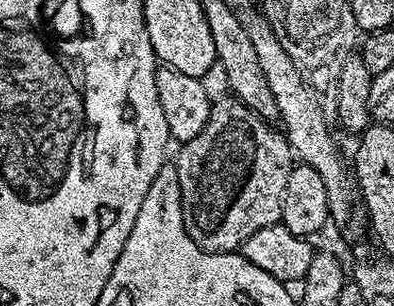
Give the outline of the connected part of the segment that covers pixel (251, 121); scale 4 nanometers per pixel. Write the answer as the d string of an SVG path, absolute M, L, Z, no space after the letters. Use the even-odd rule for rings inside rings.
M233 96L213 103L207 123L192 140L181 143L176 159L178 183L184 212L184 228L200 248L213 254L235 253L260 228L277 226L282 220L282 197L288 176L296 165L290 142L281 129L273 130L271 123L252 112Z

